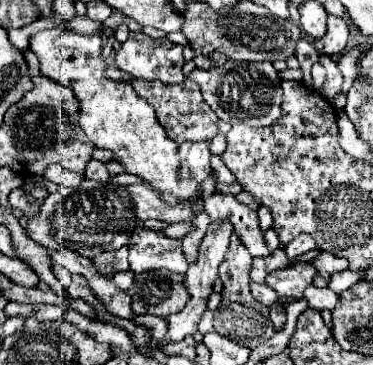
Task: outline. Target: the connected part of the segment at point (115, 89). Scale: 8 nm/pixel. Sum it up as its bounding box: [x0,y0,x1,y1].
[30,29,198,205]

